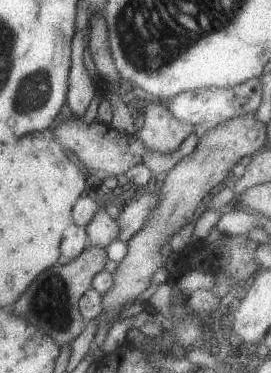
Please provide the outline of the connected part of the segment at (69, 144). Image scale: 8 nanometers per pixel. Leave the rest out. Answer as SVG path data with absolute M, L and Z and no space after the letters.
M83 119L68 120L52 129L53 135L61 142L64 150L69 148L77 154L84 167L91 172L102 175L125 174L133 166L142 163L143 154L150 151L136 135L125 135L113 129L104 122L96 120L93 123L86 123Z

